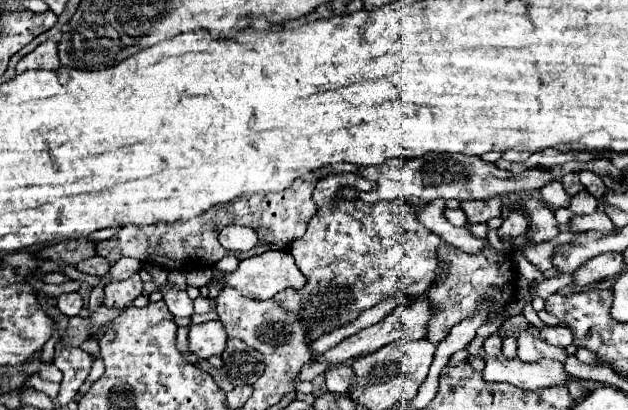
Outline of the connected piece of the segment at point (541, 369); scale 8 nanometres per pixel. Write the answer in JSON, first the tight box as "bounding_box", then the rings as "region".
{"bounding_box":[477,350,571,390],"region":[[[479,350],[477,358],[485,362],[483,380],[485,382],[507,382],[521,390],[539,390],[555,384],[571,382],[571,376],[563,370],[561,362],[555,360],[537,360],[523,362],[519,356],[507,358],[503,354],[489,356],[485,350]]]}

